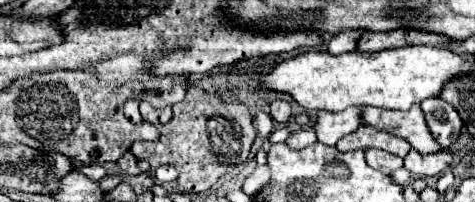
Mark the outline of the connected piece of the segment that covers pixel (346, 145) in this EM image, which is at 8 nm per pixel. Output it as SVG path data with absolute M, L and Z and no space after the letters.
M359 126L355 132L351 132L349 136L341 138L337 142L337 150L343 150L343 152L369 150L369 148L381 148L381 150L397 154L401 158L409 152L409 144L403 138L383 132L383 130L375 130L371 126Z

